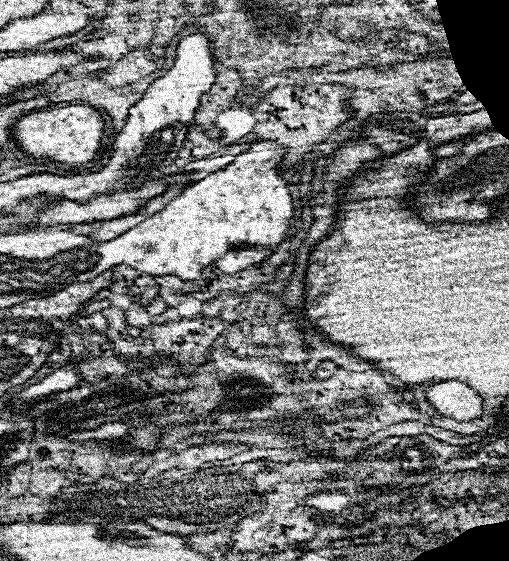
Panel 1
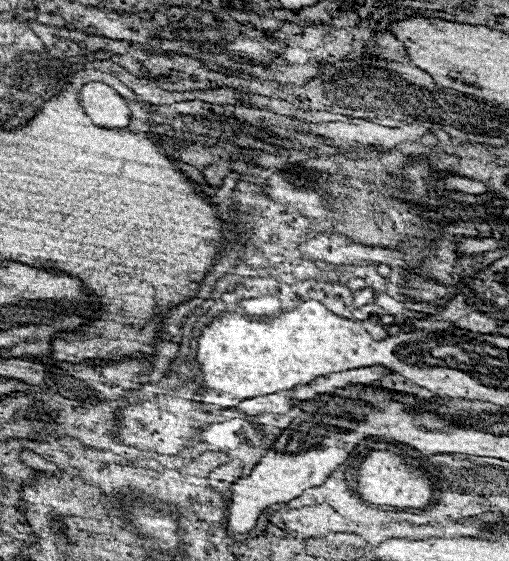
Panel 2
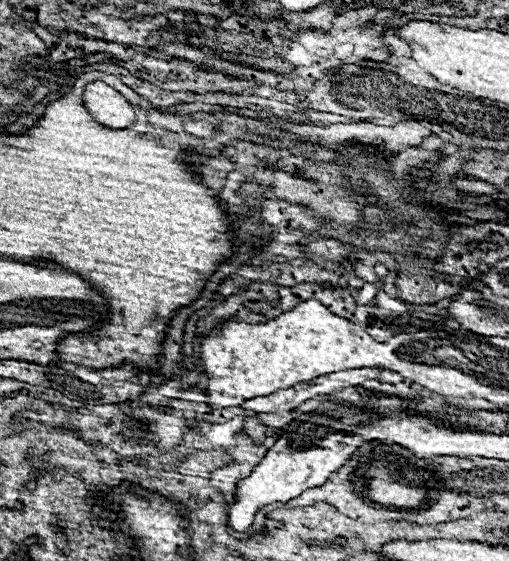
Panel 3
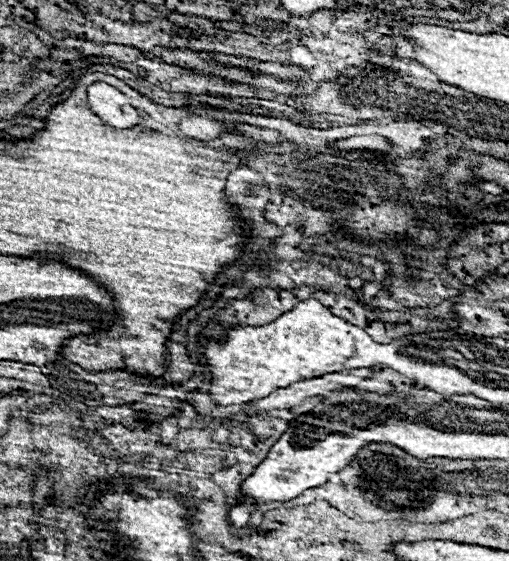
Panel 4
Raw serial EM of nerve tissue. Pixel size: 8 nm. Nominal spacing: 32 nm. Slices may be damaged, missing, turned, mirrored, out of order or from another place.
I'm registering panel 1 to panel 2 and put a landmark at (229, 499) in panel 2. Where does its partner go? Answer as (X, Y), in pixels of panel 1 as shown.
(211, 65)

